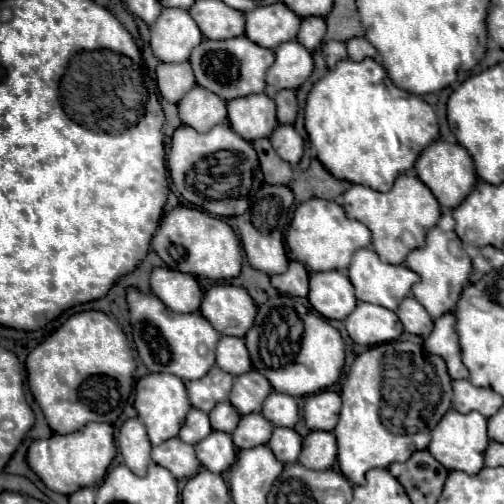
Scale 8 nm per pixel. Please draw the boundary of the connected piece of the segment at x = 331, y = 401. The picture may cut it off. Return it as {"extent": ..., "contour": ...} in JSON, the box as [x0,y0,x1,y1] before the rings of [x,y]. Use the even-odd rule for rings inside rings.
{"extent":[304,392,342,430],"contour":[[[318,392],[306,398],[304,422],[310,430],[334,430],[342,400],[336,392]]]}

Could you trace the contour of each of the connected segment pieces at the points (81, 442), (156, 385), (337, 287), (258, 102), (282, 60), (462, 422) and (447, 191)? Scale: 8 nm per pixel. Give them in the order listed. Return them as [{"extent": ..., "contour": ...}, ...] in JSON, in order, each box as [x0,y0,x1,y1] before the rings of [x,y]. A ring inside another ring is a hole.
[{"extent":[26,422,116,496],"contour":[[[90,422],[82,430],[76,430],[66,436],[52,434],[48,440],[34,440],[28,448],[26,460],[28,466],[38,474],[38,478],[50,490],[68,496],[84,486],[98,486],[104,480],[114,454],[116,454],[116,446],[114,446],[112,426]]]},{"extent":[134,374,192,446],"contour":[[[146,374],[136,384],[134,408],[138,412],[138,420],[148,430],[150,442],[156,446],[156,444],[162,444],[162,442],[178,436],[180,426],[186,420],[186,414],[192,406],[188,402],[186,386],[178,376],[174,376],[174,374]]]},{"extent":[308,270,358,320],"contour":[[[340,270],[312,272],[308,300],[328,320],[344,320],[358,304],[348,274]]]},{"extent":[228,94,278,142],"contour":[[[250,94],[246,98],[234,98],[228,102],[230,128],[248,142],[268,138],[278,126],[274,100],[266,94]]]},{"extent":[266,42,312,90],"contour":[[[284,42],[274,50],[274,66],[266,72],[266,84],[274,90],[298,90],[312,74],[312,56],[298,42]]]},{"extent":[428,410,490,474],"contour":[[[448,410],[442,422],[438,422],[438,426],[432,430],[432,440],[428,450],[430,454],[434,454],[434,458],[438,458],[438,462],[442,462],[442,466],[446,466],[446,470],[478,474],[484,466],[484,450],[488,442],[490,438],[486,434],[486,418],[482,418],[482,414],[478,412],[458,414],[456,410]]]},{"extent":[414,140,476,208],"contour":[[[444,140],[432,142],[426,150],[422,150],[414,168],[418,172],[418,178],[430,188],[434,198],[444,208],[458,206],[466,198],[466,194],[470,194],[470,190],[476,184],[476,172],[474,172],[472,158],[460,144],[448,144]]]}]

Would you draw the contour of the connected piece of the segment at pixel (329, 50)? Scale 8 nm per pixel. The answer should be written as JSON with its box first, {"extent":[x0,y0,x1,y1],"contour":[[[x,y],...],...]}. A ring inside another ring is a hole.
{"extent":[322,40,348,68],"contour":[[[336,40],[326,42],[322,52],[324,52],[324,56],[326,56],[326,64],[328,64],[328,68],[334,68],[336,62],[348,58],[348,54],[346,54],[346,44],[344,44],[344,42],[336,42]]]}

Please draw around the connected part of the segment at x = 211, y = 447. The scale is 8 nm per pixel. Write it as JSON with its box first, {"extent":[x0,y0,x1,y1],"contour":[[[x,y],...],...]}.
{"extent":[194,432,236,474],"contour":[[[212,432],[194,448],[196,448],[200,464],[214,474],[222,474],[236,460],[236,448],[230,434]]]}

